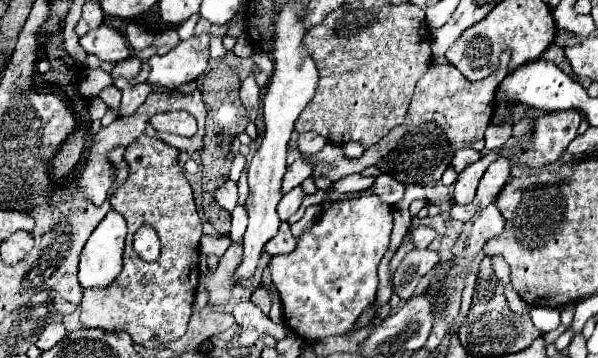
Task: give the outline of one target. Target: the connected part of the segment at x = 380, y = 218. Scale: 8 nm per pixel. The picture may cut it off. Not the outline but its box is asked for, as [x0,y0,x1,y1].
[270,189,392,341]

